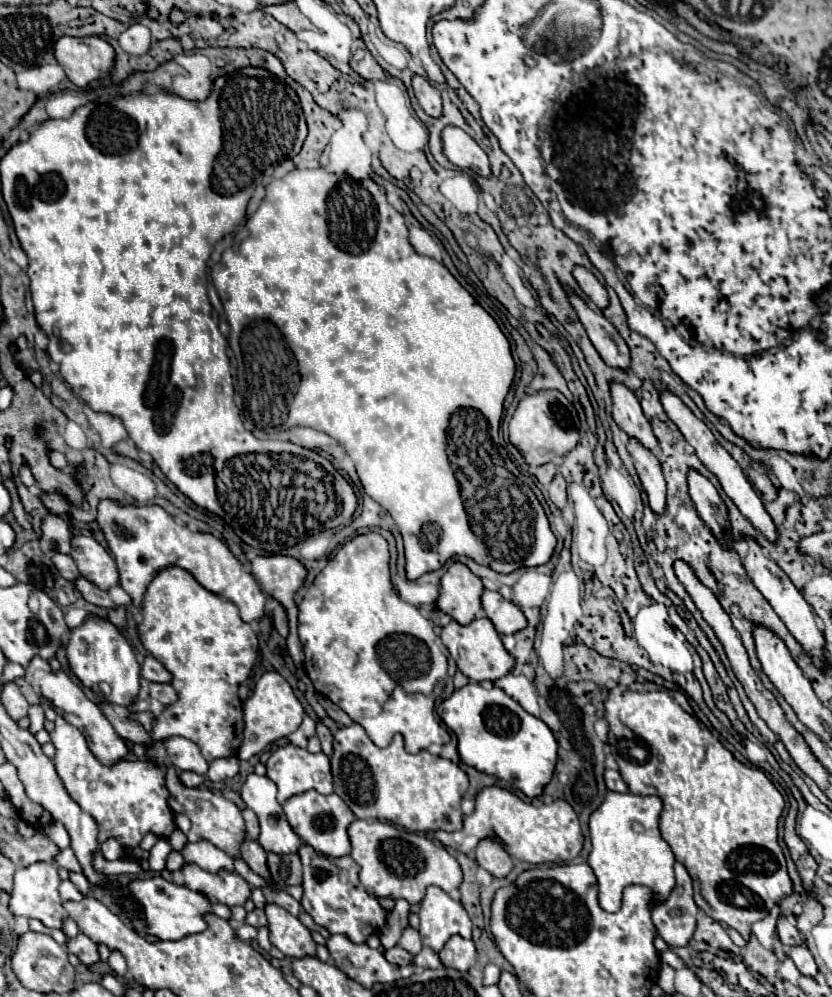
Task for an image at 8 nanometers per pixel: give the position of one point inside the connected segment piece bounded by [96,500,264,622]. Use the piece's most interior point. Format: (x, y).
(143, 539)

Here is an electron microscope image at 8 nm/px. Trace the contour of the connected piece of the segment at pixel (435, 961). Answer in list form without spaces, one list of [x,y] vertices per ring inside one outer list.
[[[424,946],[418,956],[414,956],[414,964],[422,966],[422,968],[440,968],[442,966],[438,952],[428,950],[428,946]]]

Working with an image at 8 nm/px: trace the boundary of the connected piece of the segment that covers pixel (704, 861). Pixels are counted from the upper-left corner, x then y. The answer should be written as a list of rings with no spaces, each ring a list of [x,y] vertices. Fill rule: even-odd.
[[[634,682],[630,686],[618,684],[614,690],[608,692],[608,696],[604,700],[604,708],[606,708],[608,720],[610,720],[610,734],[608,734],[610,754],[616,758],[618,770],[620,770],[624,782],[628,784],[630,792],[632,794],[654,794],[654,796],[662,798],[662,802],[664,802],[664,810],[662,810],[662,816],[660,816],[660,832],[662,832],[662,838],[670,844],[676,860],[686,866],[686,870],[688,870],[688,874],[690,874],[690,878],[694,882],[694,902],[710,918],[714,918],[718,922],[724,922],[726,926],[738,930],[744,940],[750,940],[752,924],[768,916],[768,906],[782,902],[786,896],[790,896],[794,892],[792,880],[790,880],[788,868],[786,868],[786,856],[782,852],[782,846],[778,844],[778,818],[782,816],[784,806],[786,806],[782,794],[776,790],[776,786],[766,778],[766,774],[760,768],[750,768],[750,766],[738,762],[732,756],[732,752],[722,746],[722,742],[718,740],[718,736],[714,732],[710,732],[706,726],[702,728],[702,724],[690,714],[692,706],[688,704],[686,694],[682,694],[678,690],[660,688],[654,682]]]

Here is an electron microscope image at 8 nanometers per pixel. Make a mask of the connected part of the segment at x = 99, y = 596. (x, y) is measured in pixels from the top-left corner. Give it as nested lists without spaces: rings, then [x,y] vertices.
[[[78,578],[74,584],[76,584],[78,592],[84,596],[86,602],[96,604],[96,606],[104,606],[104,608],[116,608],[116,604],[108,596],[108,592],[100,590],[98,586],[92,586],[92,582],[88,582],[86,578]]]

